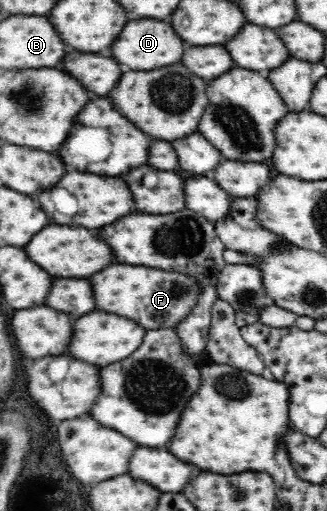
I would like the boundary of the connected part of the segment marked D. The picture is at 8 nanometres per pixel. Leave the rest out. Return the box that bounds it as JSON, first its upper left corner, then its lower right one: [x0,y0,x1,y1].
[111,19,183,71]

